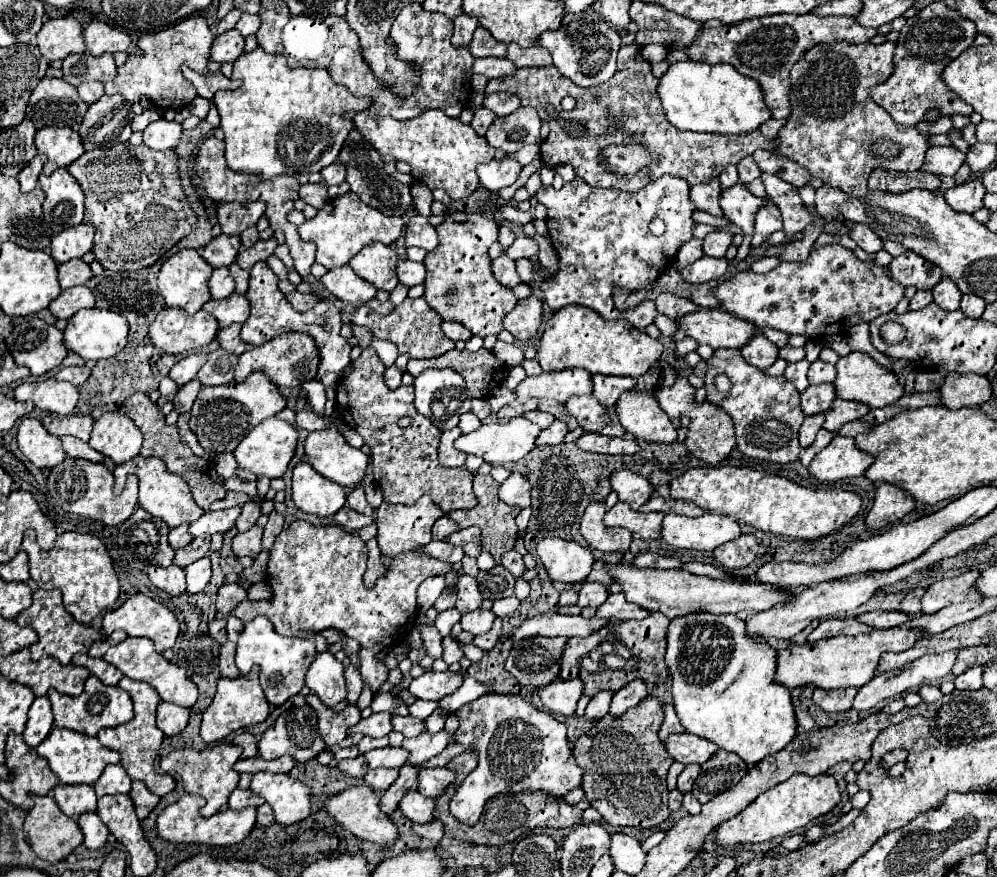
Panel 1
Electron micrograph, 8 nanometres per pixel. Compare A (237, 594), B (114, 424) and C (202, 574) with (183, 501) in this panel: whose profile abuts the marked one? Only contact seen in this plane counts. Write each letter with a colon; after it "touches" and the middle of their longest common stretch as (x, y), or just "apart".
A: apart
B: touches (128, 459)
C: apart

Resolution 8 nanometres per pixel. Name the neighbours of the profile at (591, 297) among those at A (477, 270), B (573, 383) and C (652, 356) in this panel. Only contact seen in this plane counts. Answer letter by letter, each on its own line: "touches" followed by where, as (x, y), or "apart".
A: apart
B: apart
C: touches (600, 315)

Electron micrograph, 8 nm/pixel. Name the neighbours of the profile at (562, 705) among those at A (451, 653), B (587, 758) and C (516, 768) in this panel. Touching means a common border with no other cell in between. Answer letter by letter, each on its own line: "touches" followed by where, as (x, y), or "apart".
A: apart
B: apart
C: touches (552, 714)

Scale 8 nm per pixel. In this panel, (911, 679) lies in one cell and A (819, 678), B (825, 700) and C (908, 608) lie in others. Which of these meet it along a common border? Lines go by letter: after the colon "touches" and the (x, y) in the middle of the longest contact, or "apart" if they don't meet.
A: touches (868, 681)
B: touches (854, 697)
C: apart

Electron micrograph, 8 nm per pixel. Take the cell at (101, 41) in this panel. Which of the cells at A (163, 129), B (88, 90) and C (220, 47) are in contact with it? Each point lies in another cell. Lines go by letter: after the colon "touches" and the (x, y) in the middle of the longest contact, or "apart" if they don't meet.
A: apart
B: apart
C: apart

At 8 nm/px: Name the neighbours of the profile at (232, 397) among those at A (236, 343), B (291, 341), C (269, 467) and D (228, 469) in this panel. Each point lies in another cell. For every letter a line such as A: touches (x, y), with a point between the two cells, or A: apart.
A: apart
B: touches (263, 373)
C: touches (251, 430)
D: touches (224, 451)

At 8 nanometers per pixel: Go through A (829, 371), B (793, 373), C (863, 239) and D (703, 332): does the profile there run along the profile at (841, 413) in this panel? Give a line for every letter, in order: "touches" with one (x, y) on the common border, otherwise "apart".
A: apart
B: apart
C: apart
D: apart

